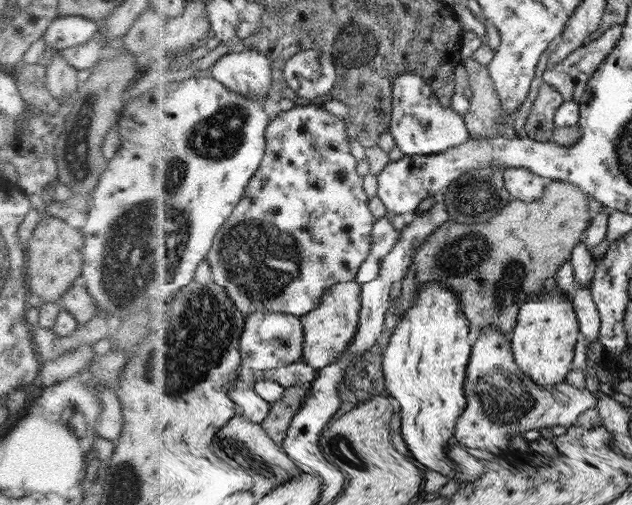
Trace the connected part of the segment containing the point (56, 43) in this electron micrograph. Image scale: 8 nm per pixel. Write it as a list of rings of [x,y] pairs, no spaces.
[[[58,16],[45,29],[45,45],[58,51],[85,45],[97,32],[100,24],[83,16]]]

